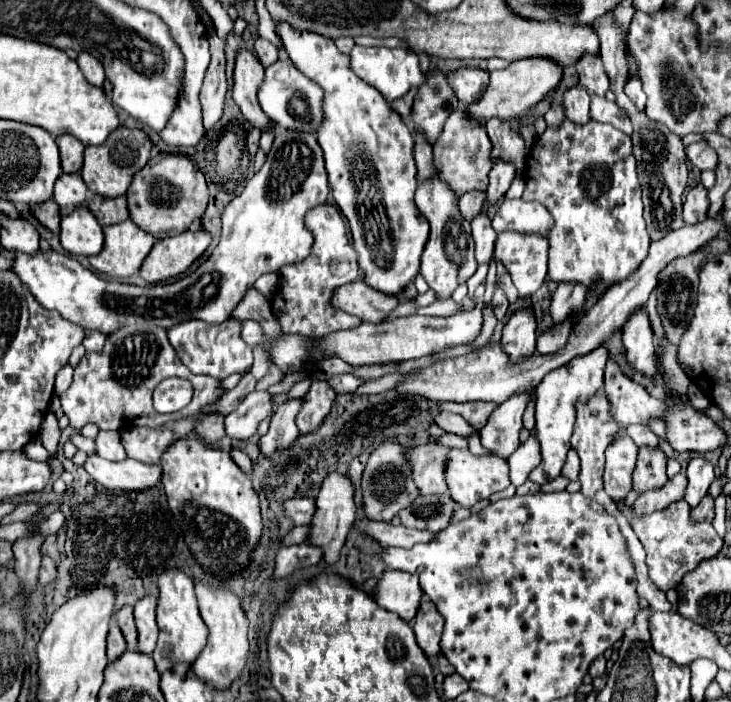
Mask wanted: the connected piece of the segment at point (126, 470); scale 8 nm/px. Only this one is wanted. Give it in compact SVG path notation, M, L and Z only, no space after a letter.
M96 453L88 455L84 469L106 489L122 489L122 491L142 491L160 485L162 467L146 465L134 459L124 461L106 461Z

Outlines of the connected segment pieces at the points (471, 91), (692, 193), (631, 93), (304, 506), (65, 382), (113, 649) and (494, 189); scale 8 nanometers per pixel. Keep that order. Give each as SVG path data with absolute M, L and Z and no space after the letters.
M464 67L448 73L448 85L454 89L456 97L464 105L472 103L474 99L478 99L478 95L482 95L482 91L486 89L486 79L488 79L488 71L472 69L472 67Z
M702 183L694 185L694 187L688 191L686 201L684 201L684 221L686 221L686 223L698 223L698 221L706 219L708 207L710 207L708 189L706 189Z
M630 77L630 79L628 79L628 83L626 83L626 95L634 101L634 105L636 105L640 111L644 111L644 109L646 109L648 95L644 93L642 83L640 83L638 79L634 79L634 77Z
M288 499L284 501L284 515L292 521L292 525L308 525L314 515L314 499Z
M66 365L66 367L62 367L62 371L58 371L58 375L56 375L56 387L54 387L54 393L60 395L70 383L72 383L72 367Z
M110 629L108 631L108 639L106 639L106 647L108 647L108 661L114 661L118 659L124 651L126 651L126 641L124 641L124 635L120 629Z
M496 159L492 163L492 171L490 171L490 187L486 191L486 197L490 201L490 205L494 205L510 187L510 183L514 181L516 175L516 167L514 163L508 163L504 159Z

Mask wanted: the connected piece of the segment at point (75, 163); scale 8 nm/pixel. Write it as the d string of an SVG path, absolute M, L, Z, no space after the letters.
M62 135L56 137L56 145L60 149L60 159L62 159L62 171L64 173L78 173L82 169L82 153L84 145L74 139L72 135Z

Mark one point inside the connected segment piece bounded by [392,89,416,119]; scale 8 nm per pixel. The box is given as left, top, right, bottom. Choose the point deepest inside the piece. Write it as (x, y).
(403, 106)

